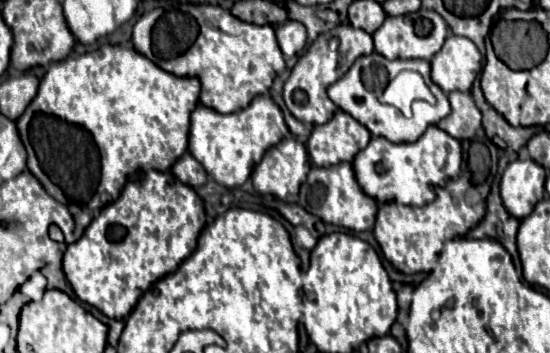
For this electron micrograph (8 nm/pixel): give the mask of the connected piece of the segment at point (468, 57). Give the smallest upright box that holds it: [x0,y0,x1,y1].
[430,34,482,94]

